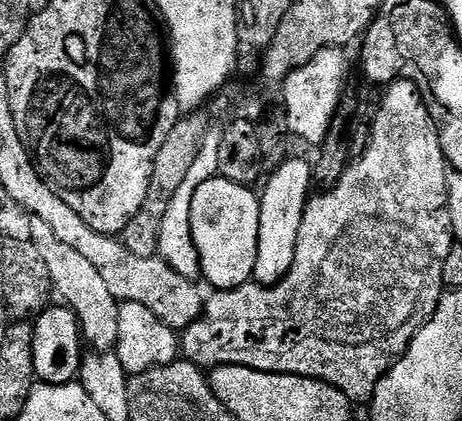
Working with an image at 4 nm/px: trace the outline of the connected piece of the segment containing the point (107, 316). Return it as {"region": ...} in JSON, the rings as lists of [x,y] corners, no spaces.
{"region":[[[33,217],[30,222],[28,240],[33,242],[39,256],[43,258],[47,275],[53,284],[53,293],[62,297],[58,298],[81,324],[84,344],[100,354],[116,350],[119,339],[119,302],[115,295],[111,295],[107,282],[91,263],[87,263],[87,259],[83,259],[83,255],[79,255],[79,251],[75,251],[75,247],[67,247],[67,243],[63,243],[63,239],[59,239],[59,235],[55,235],[55,231],[43,223],[43,219]]]}

